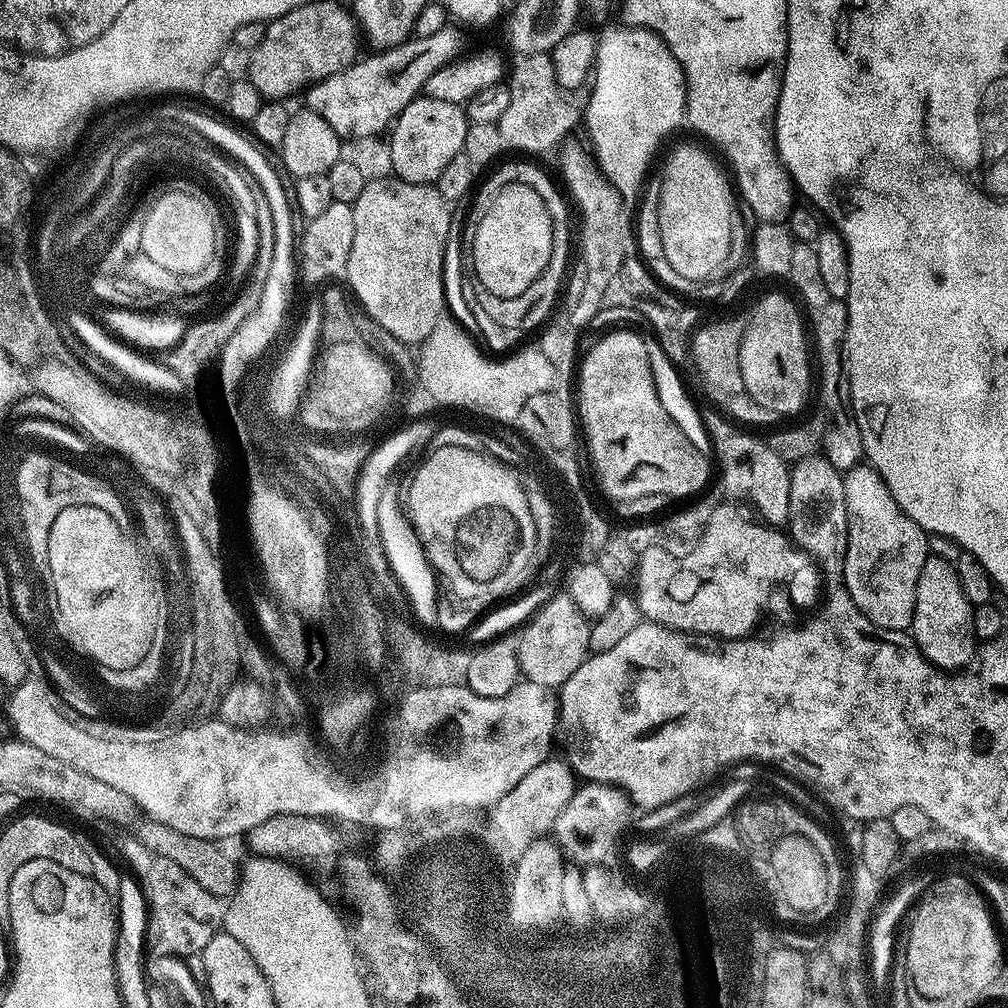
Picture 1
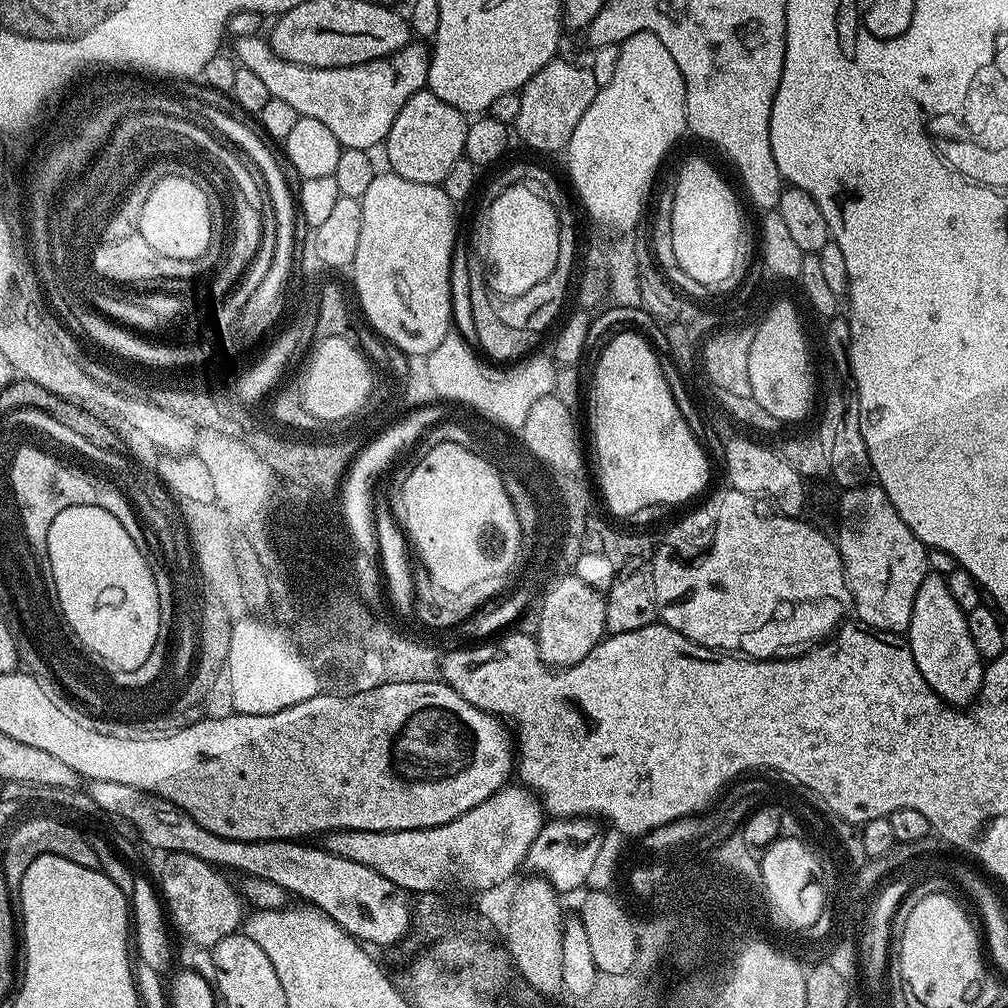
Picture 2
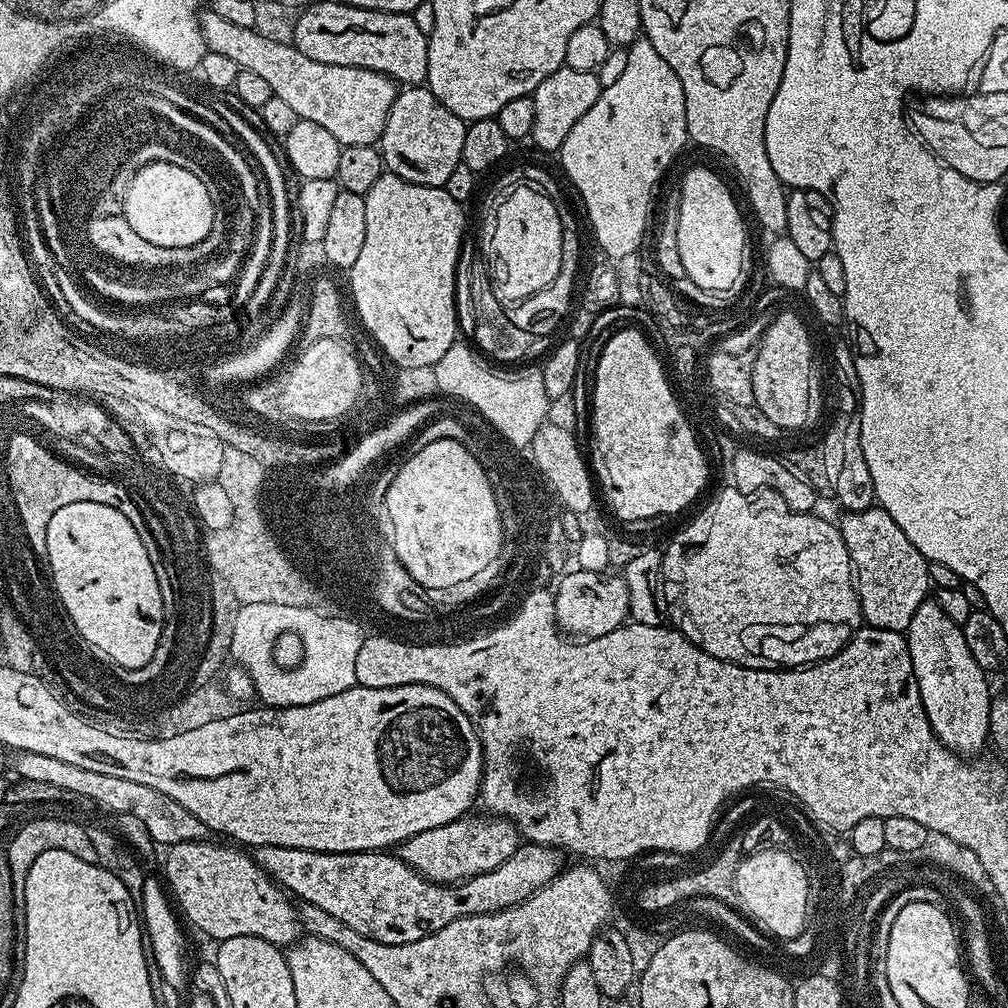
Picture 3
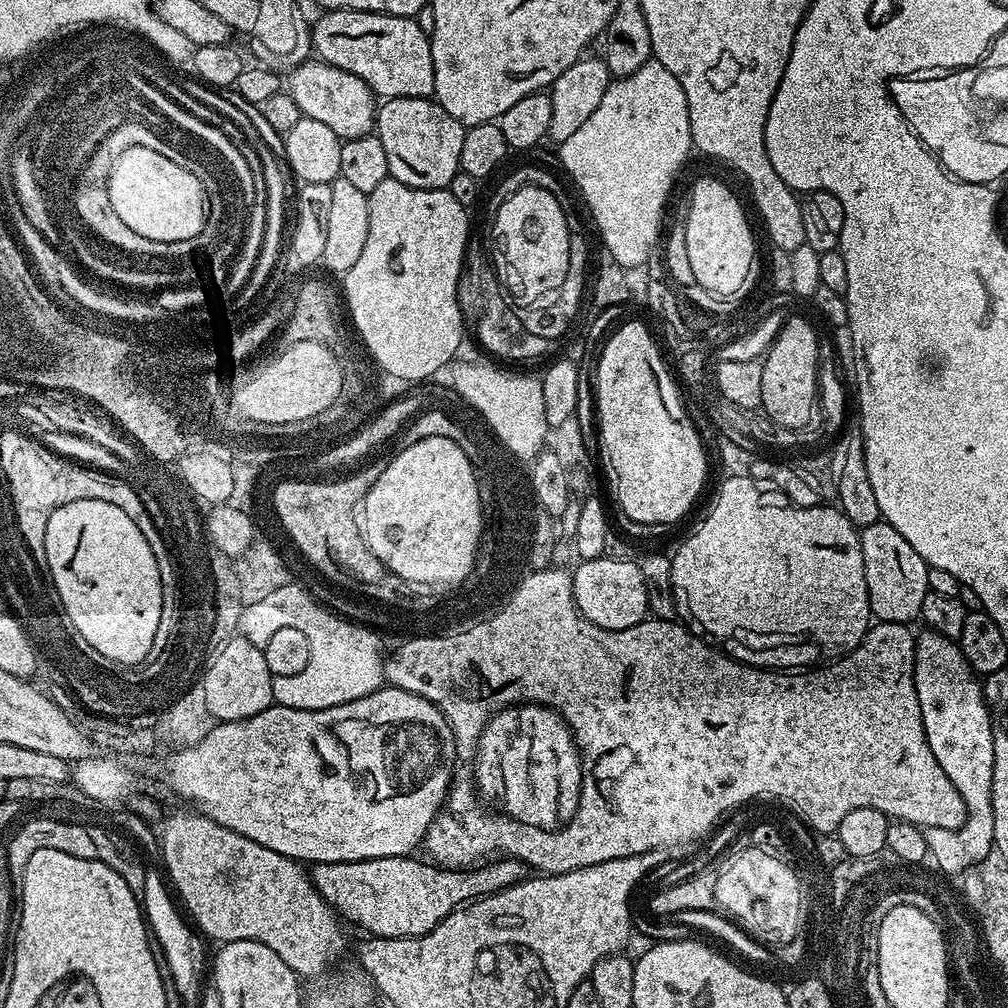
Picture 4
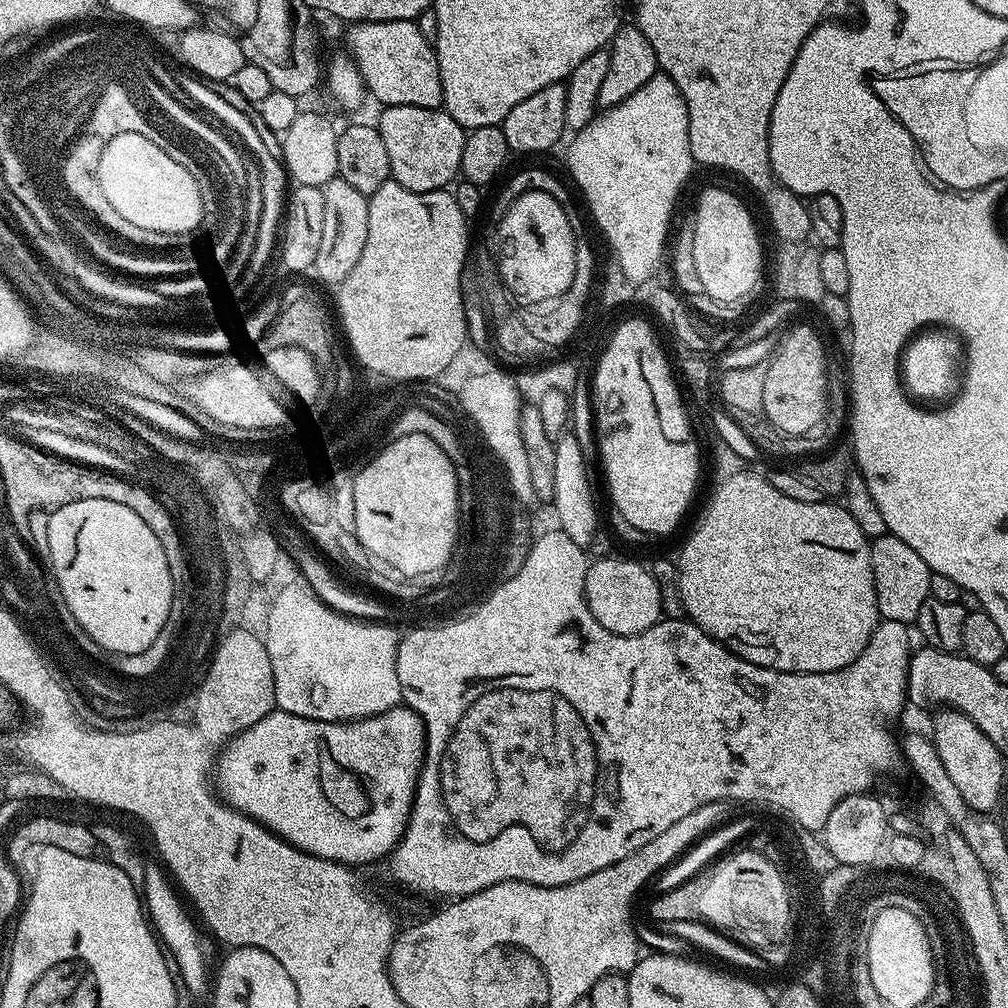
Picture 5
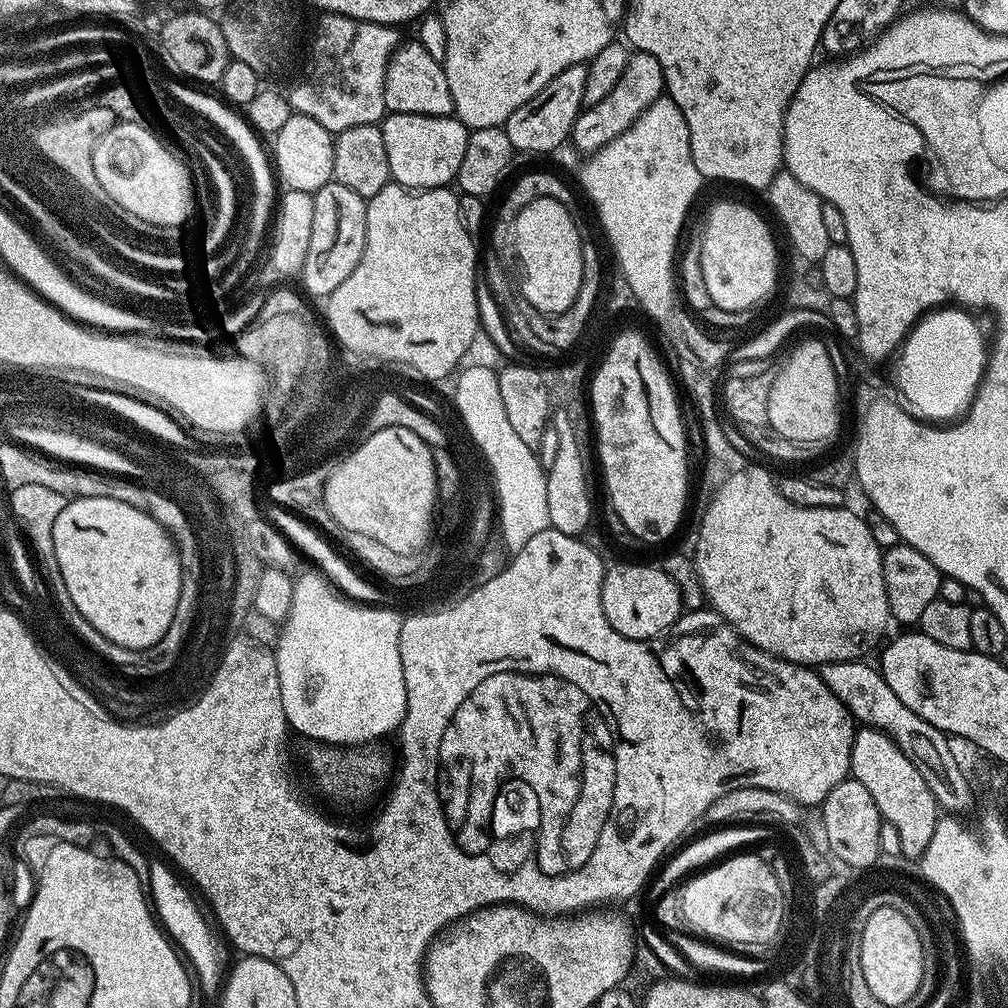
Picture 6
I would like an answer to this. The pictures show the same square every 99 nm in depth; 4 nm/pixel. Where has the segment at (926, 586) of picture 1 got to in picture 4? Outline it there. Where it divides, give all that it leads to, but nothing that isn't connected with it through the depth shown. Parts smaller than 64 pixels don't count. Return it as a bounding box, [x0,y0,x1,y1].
[912,630,994,876]

